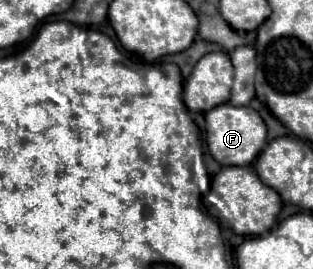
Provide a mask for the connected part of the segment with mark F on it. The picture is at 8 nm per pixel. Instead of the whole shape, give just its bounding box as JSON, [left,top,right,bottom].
[205,105,267,166]

